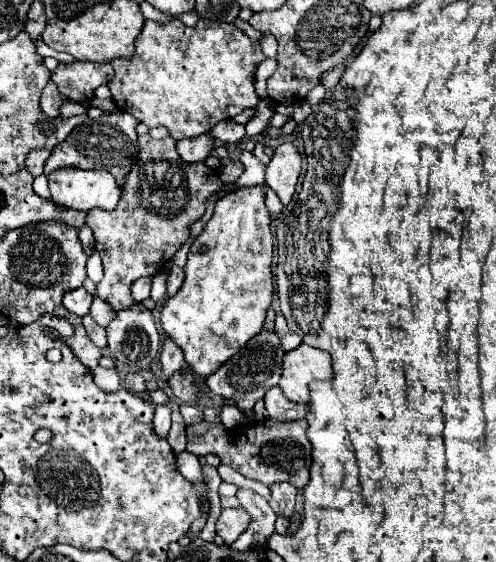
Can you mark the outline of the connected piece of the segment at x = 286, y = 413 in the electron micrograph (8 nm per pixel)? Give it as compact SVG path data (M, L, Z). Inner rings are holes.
M271 387L265 393L265 409L269 411L269 415L277 421L301 421L307 417L309 407L307 403L295 403L289 401L279 387Z

